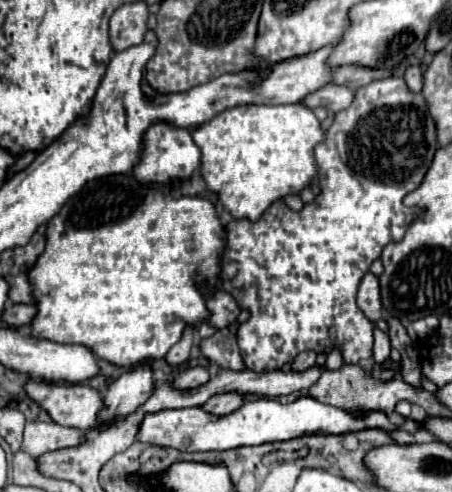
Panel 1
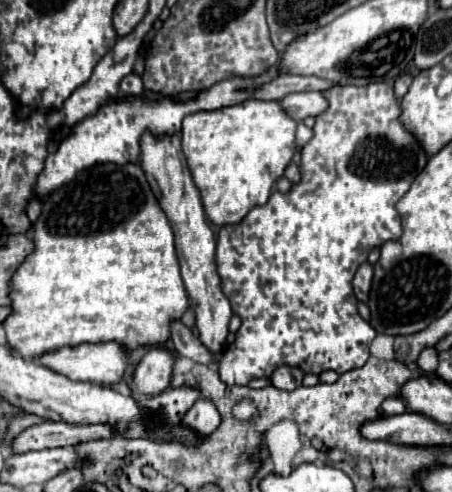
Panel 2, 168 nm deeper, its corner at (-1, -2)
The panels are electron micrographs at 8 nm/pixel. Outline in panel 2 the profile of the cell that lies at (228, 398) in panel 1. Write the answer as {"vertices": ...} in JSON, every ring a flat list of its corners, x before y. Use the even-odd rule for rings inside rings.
{"vertices":[[198,399,182,419,188,427,194,427,200,435,210,435,222,423,222,415,210,399]]}

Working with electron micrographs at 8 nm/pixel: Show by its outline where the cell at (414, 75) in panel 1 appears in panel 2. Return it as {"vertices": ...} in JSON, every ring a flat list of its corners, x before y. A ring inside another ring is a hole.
{"vertices":[[400,75,394,83,394,93,398,95,398,99,402,99,408,93,408,87,412,85,412,75]]}

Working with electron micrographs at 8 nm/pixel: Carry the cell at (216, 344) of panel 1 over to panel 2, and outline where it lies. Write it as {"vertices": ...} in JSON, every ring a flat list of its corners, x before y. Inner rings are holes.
{"vertices":[[180,321,172,323,172,337,170,339,172,339,172,343,180,355,184,355,196,363,210,365,218,359,218,353,212,353,208,347,204,347,200,343,200,339,194,337,192,331,186,325,182,325]]}

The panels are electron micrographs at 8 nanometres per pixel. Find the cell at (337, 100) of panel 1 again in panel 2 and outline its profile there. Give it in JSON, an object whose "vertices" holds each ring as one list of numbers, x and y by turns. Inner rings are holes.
{"vertices":[[290,93,282,101,282,107,286,107,286,113,298,121,302,121,308,115,320,115,328,109,328,99,318,93]]}

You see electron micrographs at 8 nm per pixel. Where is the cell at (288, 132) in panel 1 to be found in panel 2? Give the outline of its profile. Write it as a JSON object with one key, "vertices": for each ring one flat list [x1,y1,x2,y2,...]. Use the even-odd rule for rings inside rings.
{"vertices":[[250,99,250,103,240,103,234,107,224,107,218,111,200,111,188,115,182,123,182,149,194,177,194,183,202,195,206,215,216,225,240,223,254,205,264,205,276,187,276,181,284,175,286,167,292,163,296,145,298,121,294,121,278,101]]}

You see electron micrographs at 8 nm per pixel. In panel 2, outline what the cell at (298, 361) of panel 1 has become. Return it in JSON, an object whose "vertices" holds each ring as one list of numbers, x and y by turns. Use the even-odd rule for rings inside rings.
{"vertices":[[278,367,278,371,272,375,272,385,284,391,292,391,302,385,302,379,304,371,300,367]]}

